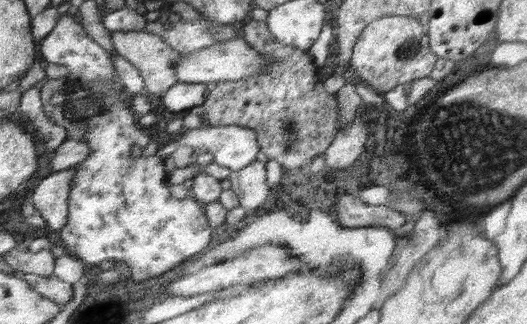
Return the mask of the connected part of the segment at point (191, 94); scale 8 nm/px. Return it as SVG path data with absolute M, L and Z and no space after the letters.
M179 81L171 90L163 94L166 108L174 112L183 112L187 108L204 104L207 96L207 83L186 83Z

